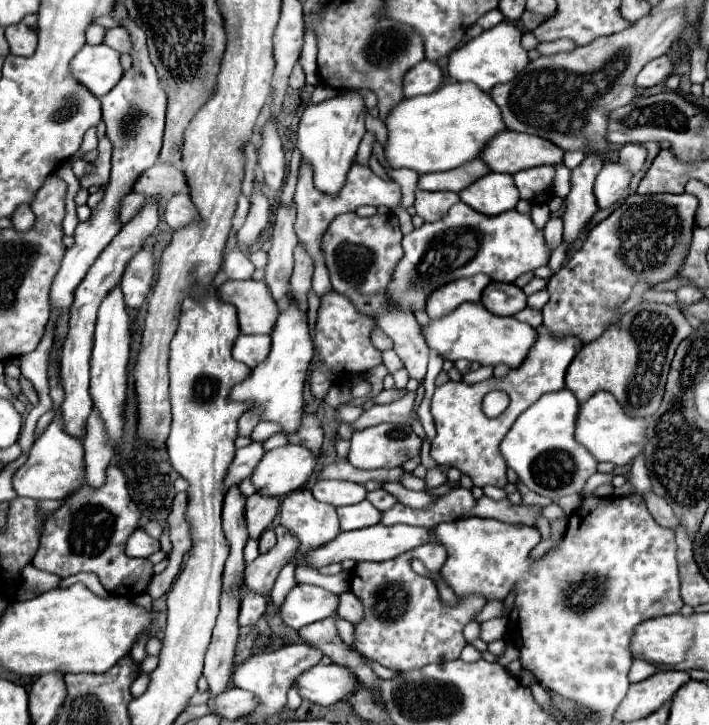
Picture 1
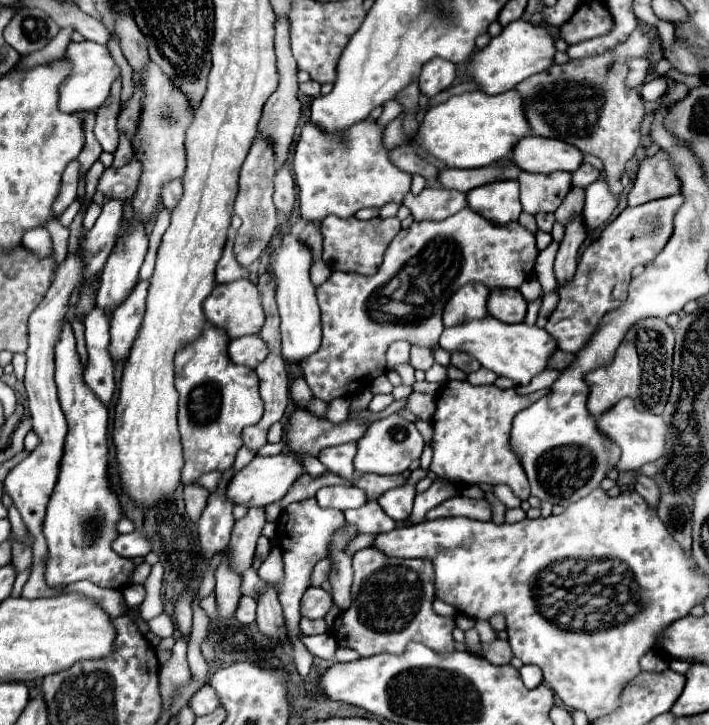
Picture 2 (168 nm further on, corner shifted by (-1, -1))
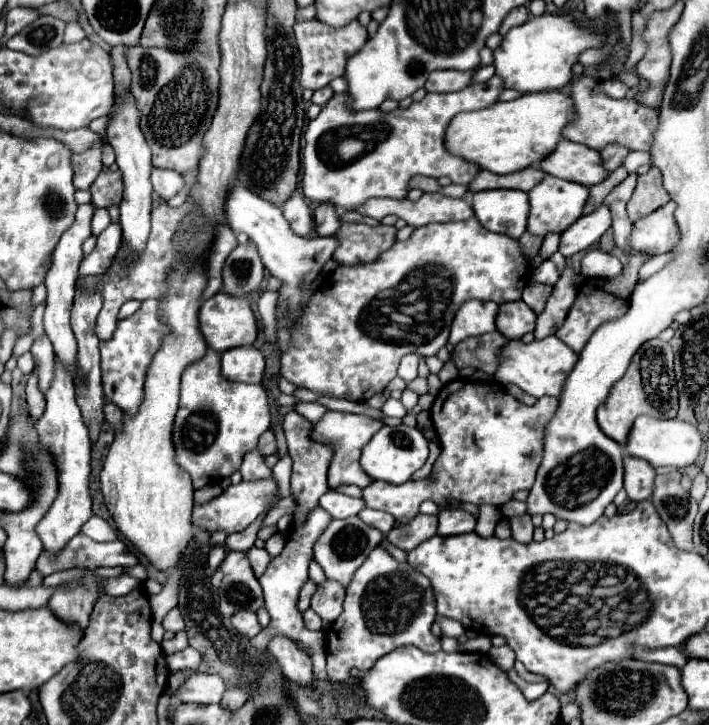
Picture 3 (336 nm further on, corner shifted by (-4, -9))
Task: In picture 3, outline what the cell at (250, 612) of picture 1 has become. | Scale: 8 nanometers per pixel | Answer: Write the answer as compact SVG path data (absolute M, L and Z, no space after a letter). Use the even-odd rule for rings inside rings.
M238 610L238 612L234 612L232 614L232 624L234 624L234 628L238 632L242 632L242 634L246 634L250 638L256 636L262 630L262 626L260 626L260 622L256 618L256 612L252 612L252 610Z

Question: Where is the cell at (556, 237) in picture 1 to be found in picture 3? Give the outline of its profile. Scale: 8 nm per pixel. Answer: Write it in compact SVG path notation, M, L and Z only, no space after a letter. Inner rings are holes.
M552 260L542 262L542 264L534 270L532 280L540 282L540 284L554 284L554 282L558 280L558 266L556 266Z

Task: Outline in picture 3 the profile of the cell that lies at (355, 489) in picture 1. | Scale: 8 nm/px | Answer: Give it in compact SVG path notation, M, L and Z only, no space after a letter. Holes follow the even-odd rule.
M328 490L322 498L320 498L320 506L332 516L332 518L348 518L358 514L366 504L362 498L352 498L352 496L344 496L340 492Z

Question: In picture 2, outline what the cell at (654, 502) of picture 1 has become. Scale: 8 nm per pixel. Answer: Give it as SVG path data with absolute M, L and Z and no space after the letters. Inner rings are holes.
M635 474L635 478L637 478L637 482L635 482L635 490L649 502L649 504L657 504L659 502L659 488L657 488L657 484L651 480L651 478L647 478L647 476L643 476L643 474Z

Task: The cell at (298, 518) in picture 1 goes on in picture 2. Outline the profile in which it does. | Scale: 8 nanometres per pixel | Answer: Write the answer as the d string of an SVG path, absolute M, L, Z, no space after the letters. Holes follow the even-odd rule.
M307 498L307 500L301 500L301 502L293 502L289 504L279 520L277 520L277 540L279 540L279 546L281 546L281 554L283 554L283 580L275 584L275 590L277 590L277 596L279 596L279 602L283 606L283 616L285 616L285 626L289 630L289 634L293 634L293 640L291 646L293 646L293 658L295 662L299 664L297 670L301 676L307 676L309 670L311 670L311 664L315 660L315 656L307 650L307 646L301 642L303 638L303 632L299 630L299 620L301 620L301 614L299 614L299 602L301 602L301 596L303 592L309 588L309 574L313 570L313 566L323 560L327 556L327 548L329 548L329 542L333 538L333 534L345 524L345 516L341 510L331 510L331 508L321 508L315 498Z

